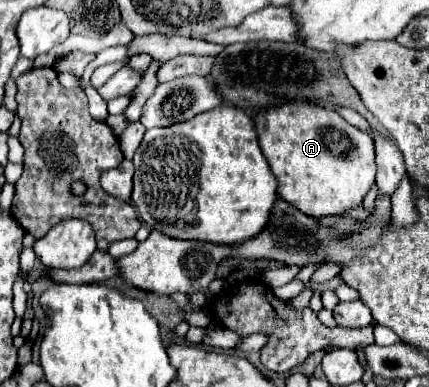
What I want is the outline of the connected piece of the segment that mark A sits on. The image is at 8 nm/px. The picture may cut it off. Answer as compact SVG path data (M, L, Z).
M291 102L281 104L267 112L259 112L253 120L259 132L261 150L269 162L271 172L279 182L277 186L279 198L283 198L297 210L303 210L303 214L311 214L313 218L345 214L347 210L359 206L365 200L371 186L375 184L377 164L373 140L359 128L345 122L335 110L307 102Z

